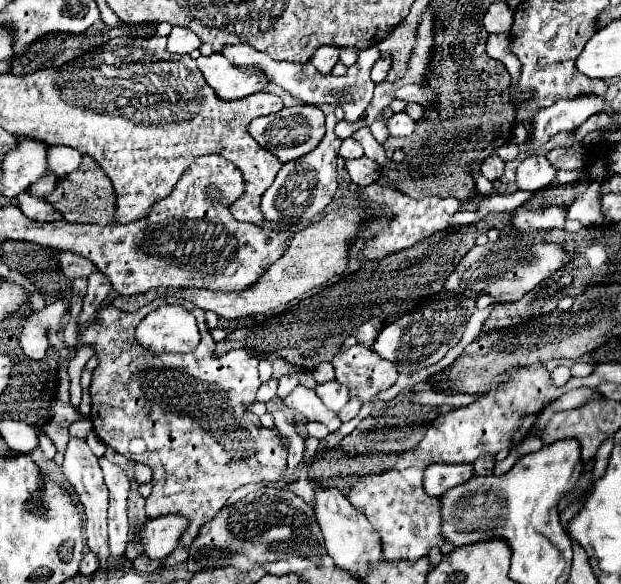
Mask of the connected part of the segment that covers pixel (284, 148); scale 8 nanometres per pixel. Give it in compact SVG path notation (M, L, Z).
M296 105L296 107L282 109L282 111L274 113L274 115L258 117L258 119L254 119L250 123L248 131L256 139L258 145L262 145L270 153L274 153L284 163L310 153L312 149L318 147L318 141L322 141L322 137L326 135L324 113L314 105Z

